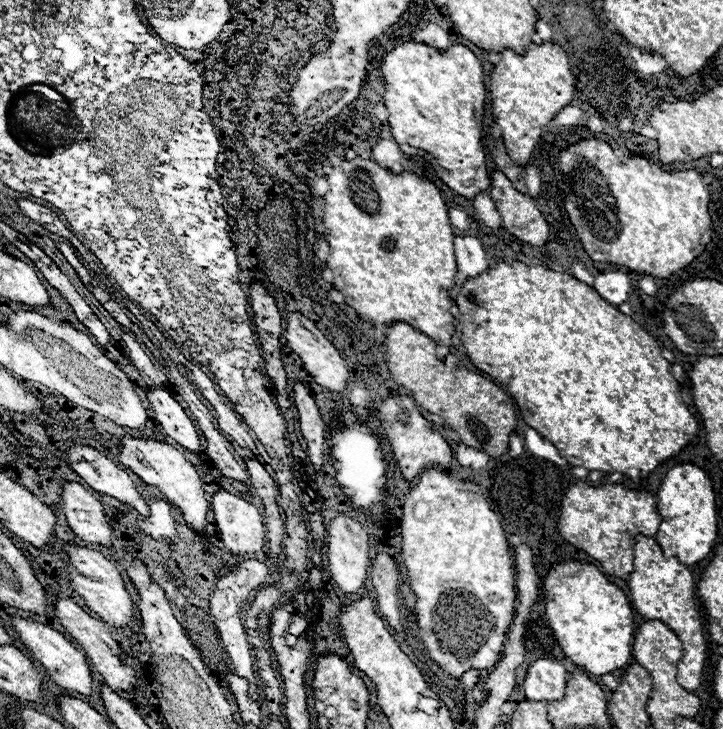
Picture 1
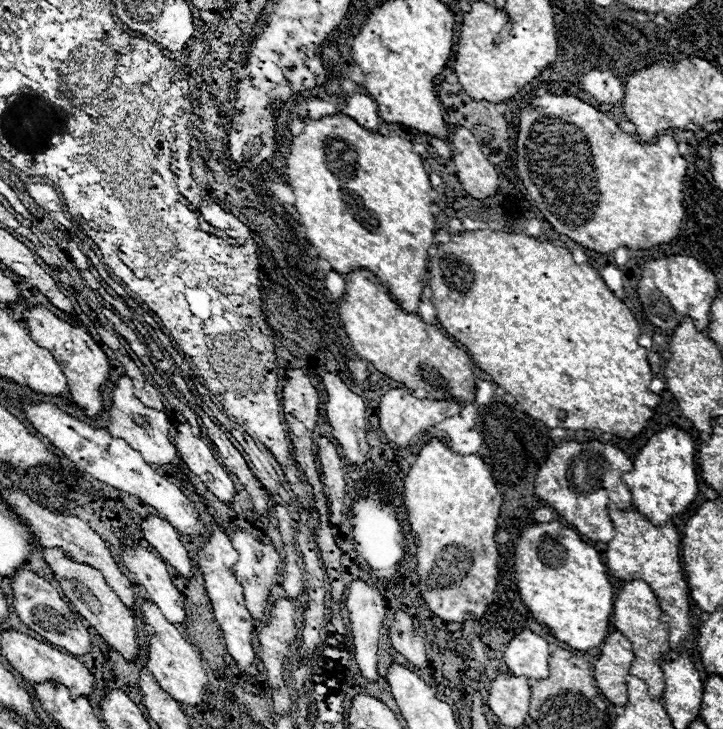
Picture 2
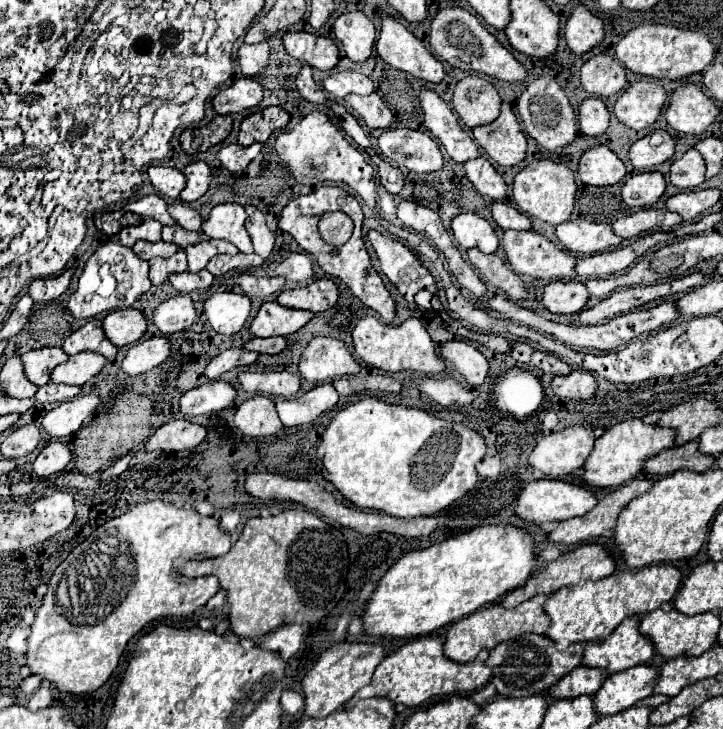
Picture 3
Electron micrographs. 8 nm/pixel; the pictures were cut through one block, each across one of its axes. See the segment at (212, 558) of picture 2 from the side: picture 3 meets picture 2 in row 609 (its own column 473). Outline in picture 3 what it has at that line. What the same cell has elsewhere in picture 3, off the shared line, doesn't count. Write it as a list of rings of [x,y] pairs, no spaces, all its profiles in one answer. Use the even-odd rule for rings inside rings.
[[[472,212],[458,214],[452,220],[452,232],[462,250],[478,248],[480,252],[492,254],[498,248],[496,232],[492,230],[490,222],[480,218],[478,214],[472,214]]]

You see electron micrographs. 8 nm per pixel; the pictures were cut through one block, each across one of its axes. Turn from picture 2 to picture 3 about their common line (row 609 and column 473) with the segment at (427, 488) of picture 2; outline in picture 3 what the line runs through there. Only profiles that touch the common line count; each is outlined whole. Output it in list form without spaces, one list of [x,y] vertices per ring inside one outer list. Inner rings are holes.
[[[364,398],[332,418],[318,446],[318,458],[322,460],[322,474],[356,506],[398,518],[414,518],[430,516],[464,498],[478,480],[476,464],[484,458],[486,448],[482,434],[464,424],[440,420],[418,408]]]

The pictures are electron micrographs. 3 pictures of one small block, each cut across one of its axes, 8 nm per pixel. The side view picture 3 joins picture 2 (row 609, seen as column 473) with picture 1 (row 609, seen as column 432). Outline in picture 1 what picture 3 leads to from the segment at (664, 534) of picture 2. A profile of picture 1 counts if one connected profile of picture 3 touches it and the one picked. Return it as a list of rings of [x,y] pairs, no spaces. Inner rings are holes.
[[[644,534],[634,536],[634,570],[626,578],[632,606],[648,620],[662,620],[676,632],[682,642],[682,658],[678,664],[678,680],[688,690],[698,690],[706,660],[706,640],[696,610],[694,580],[690,570],[678,558],[666,558],[660,544]]]

